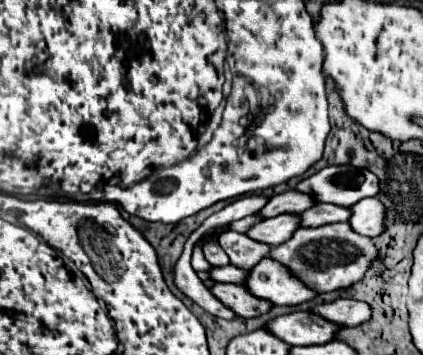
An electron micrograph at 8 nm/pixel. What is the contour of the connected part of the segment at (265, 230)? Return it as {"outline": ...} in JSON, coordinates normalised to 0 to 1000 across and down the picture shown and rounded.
{"outline":[[[669,603],[650,614],[617,620],[598,631],[579,659],[603,682],[626,682],[631,693],[660,693],[707,642],[707,608],[702,603]]]}

